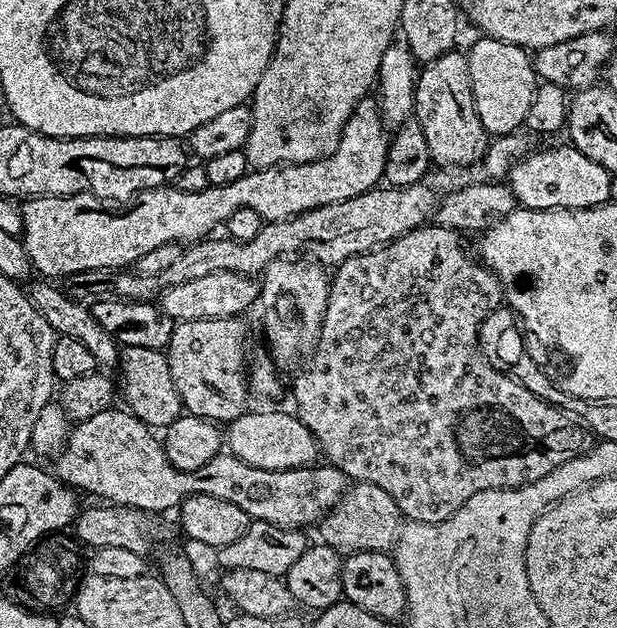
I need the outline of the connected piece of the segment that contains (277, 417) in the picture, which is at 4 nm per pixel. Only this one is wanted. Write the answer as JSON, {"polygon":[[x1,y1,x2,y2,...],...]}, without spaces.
{"polygon":[[244,411,237,419,233,419,225,429,225,449,226,452,232,453,237,459,249,463,253,467,261,467,269,471,278,469,302,469,310,466,317,457,317,446,315,436,301,423,294,412,288,413,251,413]]}

